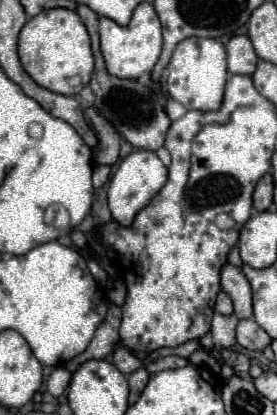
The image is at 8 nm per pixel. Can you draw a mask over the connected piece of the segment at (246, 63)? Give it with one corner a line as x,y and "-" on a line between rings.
248,36
230,38
230,42
226,44
226,52
228,52
228,72
230,74
250,76
256,70
258,56
256,56

